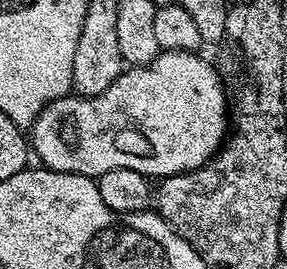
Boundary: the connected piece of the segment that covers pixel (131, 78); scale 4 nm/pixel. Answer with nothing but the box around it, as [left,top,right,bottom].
[28,51,228,178]

